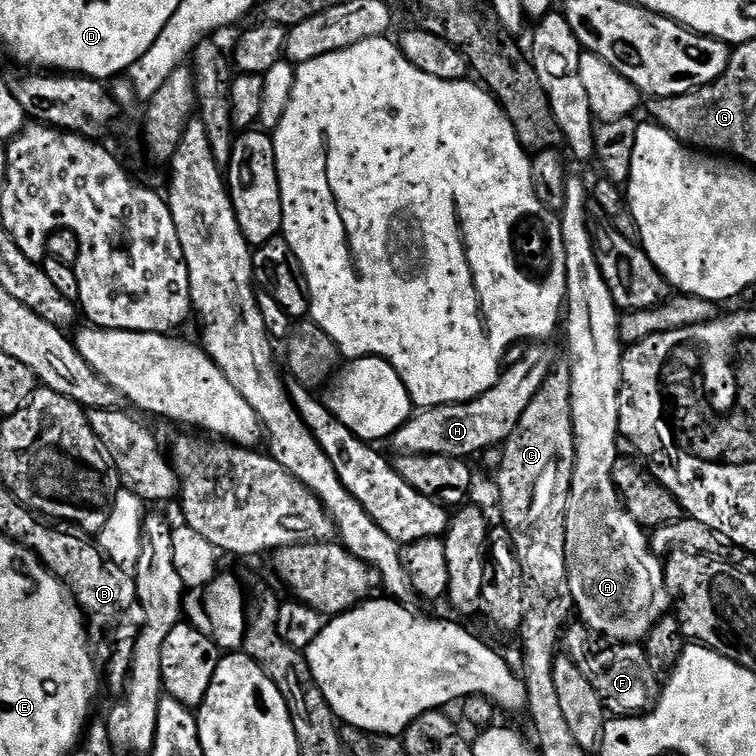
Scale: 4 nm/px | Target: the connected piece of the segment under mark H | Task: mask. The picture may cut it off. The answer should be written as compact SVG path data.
M548 342L533 343L529 347L532 349L517 364L509 363L501 371L499 382L478 398L417 411L390 438L393 453L407 453L409 456L430 454L449 456L452 460L468 460L495 444L496 447L503 445L510 434L514 434L522 414L526 414L526 406L534 402L534 394L538 394L557 363L556 352L550 345Z

